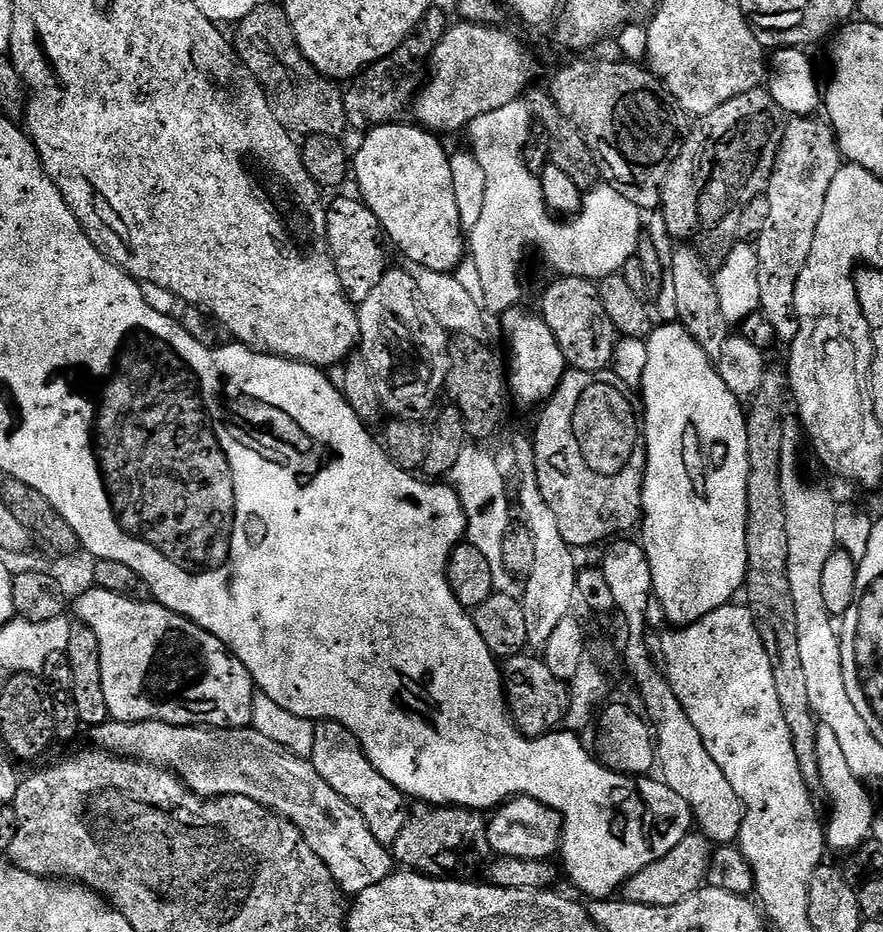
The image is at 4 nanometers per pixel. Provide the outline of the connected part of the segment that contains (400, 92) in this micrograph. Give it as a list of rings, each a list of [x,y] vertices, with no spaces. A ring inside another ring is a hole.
[[[431,8],[398,50],[367,65],[363,72],[352,77],[344,92],[344,109],[353,129],[371,130],[384,124],[395,124],[403,121],[407,112],[409,115],[413,111],[414,101],[426,79],[426,65],[450,27],[450,19],[442,8]]]

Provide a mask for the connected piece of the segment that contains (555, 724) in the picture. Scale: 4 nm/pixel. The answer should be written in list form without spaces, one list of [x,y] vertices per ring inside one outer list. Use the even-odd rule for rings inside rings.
[[[521,654],[507,657],[502,664],[502,675],[504,690],[508,698],[508,711],[521,736],[547,736],[550,729],[559,729],[565,723],[565,716],[568,712],[569,685],[563,680],[554,678],[554,674],[550,674],[550,666],[546,666],[539,655]]]

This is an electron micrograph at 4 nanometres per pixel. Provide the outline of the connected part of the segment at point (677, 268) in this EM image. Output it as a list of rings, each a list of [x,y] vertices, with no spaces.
[[[677,243],[673,250],[673,262],[667,267],[667,279],[670,281],[670,292],[672,288],[672,300],[676,303],[675,319],[708,356],[720,356],[722,346],[730,335],[730,325],[722,314],[722,305],[718,303],[716,277],[710,271],[708,261],[691,243]]]

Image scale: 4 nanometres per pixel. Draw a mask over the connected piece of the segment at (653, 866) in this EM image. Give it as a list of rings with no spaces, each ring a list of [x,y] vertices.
[[[690,834],[682,838],[682,842],[678,842],[678,846],[670,850],[670,854],[657,860],[652,859],[646,867],[638,870],[638,874],[624,883],[623,899],[638,902],[642,906],[674,906],[690,898],[690,894],[705,887],[713,847],[713,842],[703,834]]]

